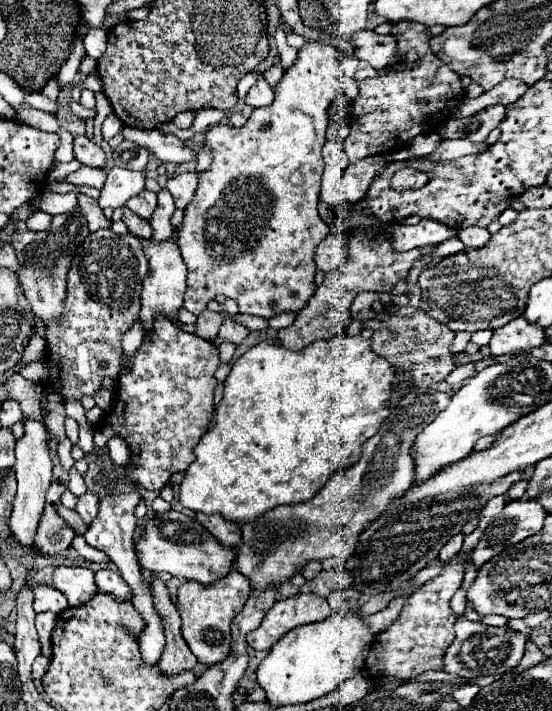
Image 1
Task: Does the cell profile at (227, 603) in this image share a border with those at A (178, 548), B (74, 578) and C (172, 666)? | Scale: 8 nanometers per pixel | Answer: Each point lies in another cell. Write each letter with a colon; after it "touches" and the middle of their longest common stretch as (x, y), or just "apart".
A: touches (207, 583)
B: apart
C: touches (182, 634)

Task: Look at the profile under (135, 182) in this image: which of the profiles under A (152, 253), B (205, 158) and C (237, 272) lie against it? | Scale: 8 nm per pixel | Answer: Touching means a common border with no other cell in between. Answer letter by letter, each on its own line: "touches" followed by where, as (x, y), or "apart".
A: apart
B: apart
C: apart

